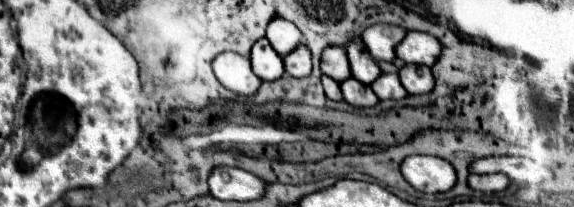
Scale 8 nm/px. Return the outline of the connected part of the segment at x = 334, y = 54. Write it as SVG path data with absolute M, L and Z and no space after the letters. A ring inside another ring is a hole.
M328 46L322 52L320 68L326 76L334 78L336 82L344 82L346 78L352 76L350 66L348 66L348 56L346 56L346 50L342 46Z

